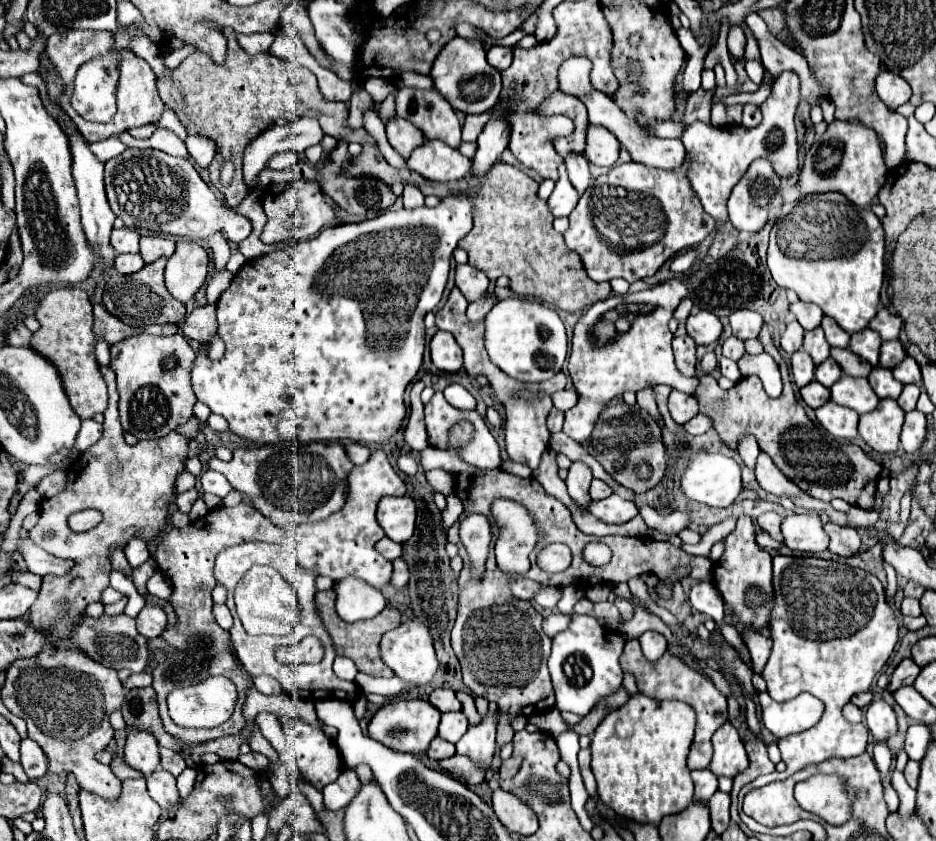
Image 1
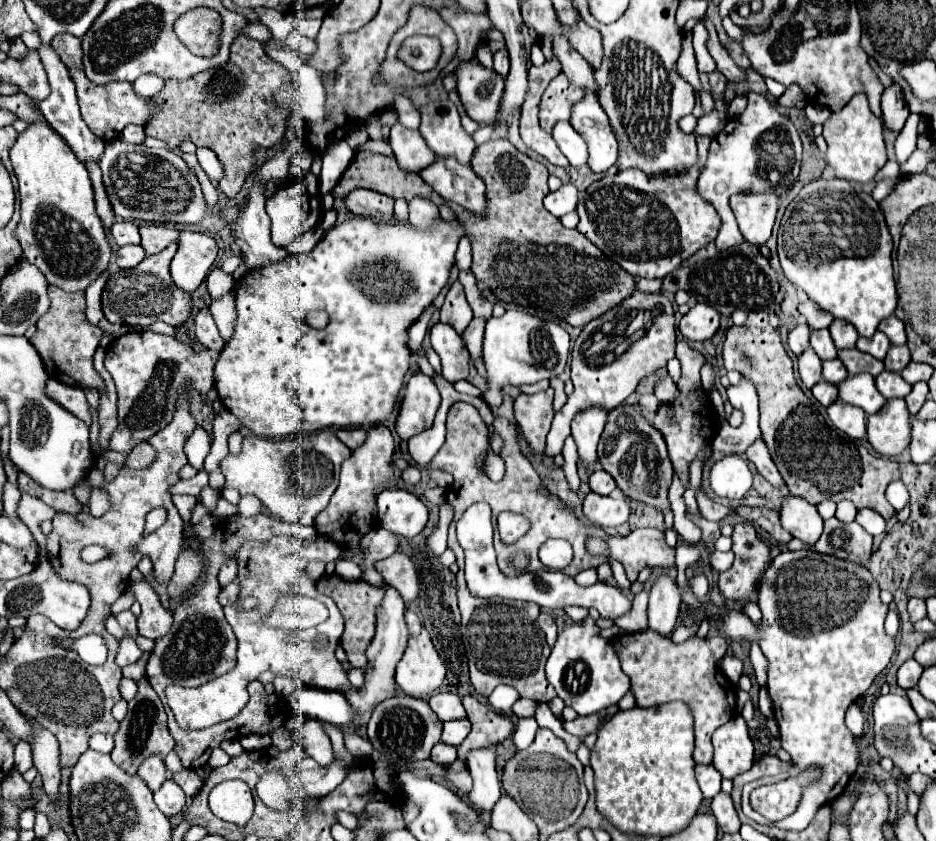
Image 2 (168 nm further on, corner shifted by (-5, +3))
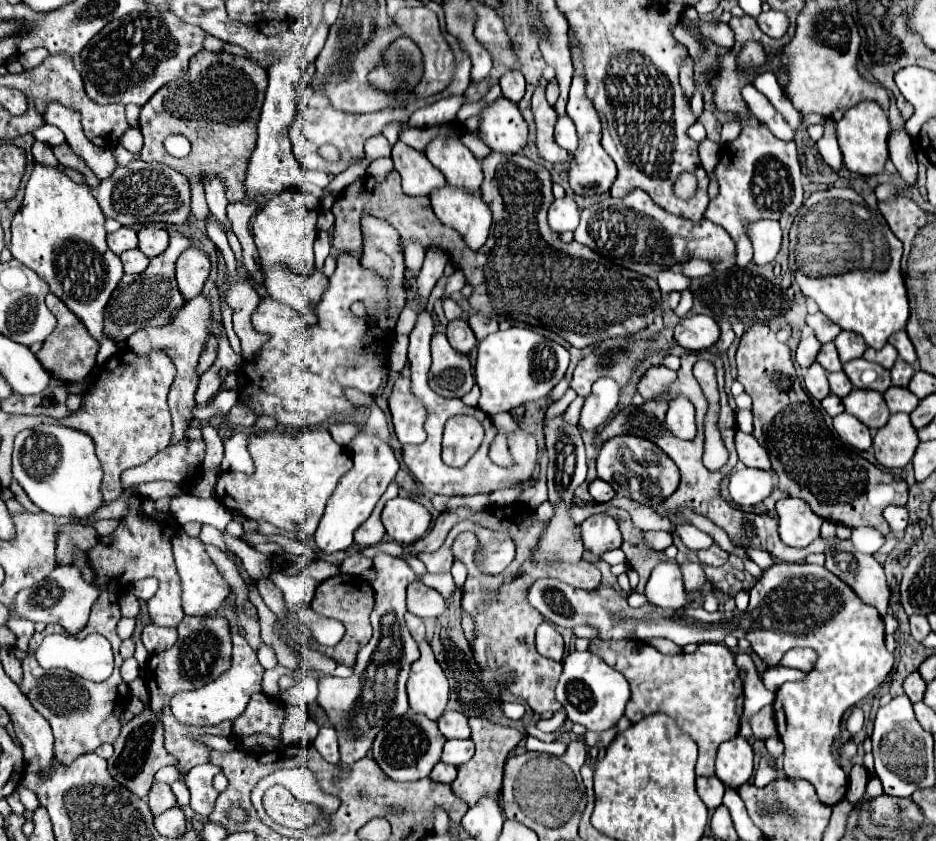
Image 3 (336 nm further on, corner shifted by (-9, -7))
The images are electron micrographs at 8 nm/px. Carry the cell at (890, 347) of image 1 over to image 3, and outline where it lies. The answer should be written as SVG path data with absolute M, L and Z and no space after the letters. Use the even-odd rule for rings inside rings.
M898 360L890 372L892 372L892 384L894 386L908 386L908 382L914 374L914 368L908 366L904 360Z

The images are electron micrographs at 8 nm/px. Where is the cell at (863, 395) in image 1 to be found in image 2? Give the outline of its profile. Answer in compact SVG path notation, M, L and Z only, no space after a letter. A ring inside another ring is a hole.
M856 374L856 376L848 376L846 380L842 380L838 384L838 392L840 392L840 400L860 406L866 414L878 412L886 398L880 396L880 392L874 386L874 378L868 374Z

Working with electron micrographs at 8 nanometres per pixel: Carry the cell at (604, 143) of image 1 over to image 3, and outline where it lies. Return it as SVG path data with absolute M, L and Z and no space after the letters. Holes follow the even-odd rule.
M578 74L574 76L572 88L570 88L568 116L576 124L578 142L580 142L578 150L572 156L570 168L568 168L568 184L574 190L574 194L578 194L578 196L604 194L604 192L610 190L610 186L616 180L616 164L612 162L612 158L606 154L606 150L600 144L600 120L596 118L596 110L594 110L592 102L588 102L588 98L584 94L584 78L580 78Z

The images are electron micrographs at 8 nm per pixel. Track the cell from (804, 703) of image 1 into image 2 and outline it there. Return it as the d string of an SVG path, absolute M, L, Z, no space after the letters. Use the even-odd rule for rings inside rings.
M760 688L760 702L758 702L758 708L760 712L766 716L766 718L772 718L772 712L774 712L774 704L766 692L766 688Z

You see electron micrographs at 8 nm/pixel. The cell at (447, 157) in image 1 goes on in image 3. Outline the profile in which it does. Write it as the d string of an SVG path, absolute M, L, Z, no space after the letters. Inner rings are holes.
M444 186L434 190L430 200L436 218L444 226L456 230L468 248L472 246L472 250L478 250L486 242L492 226L492 214L488 206L484 206L484 200L478 192L468 194L460 188Z

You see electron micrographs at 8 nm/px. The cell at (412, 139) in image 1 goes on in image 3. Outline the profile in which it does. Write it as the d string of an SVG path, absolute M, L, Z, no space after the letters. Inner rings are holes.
M400 140L392 148L392 162L394 170L402 176L402 188L408 196L430 196L434 190L446 186L444 174L424 154Z

